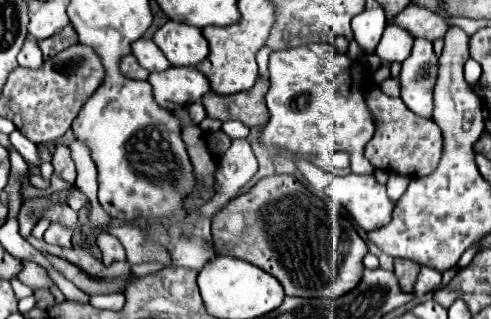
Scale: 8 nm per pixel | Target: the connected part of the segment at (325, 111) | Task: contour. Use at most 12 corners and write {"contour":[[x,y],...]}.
{"contour":[[330,43],[274,51],[262,133],[302,157],[364,147],[362,64]]}

